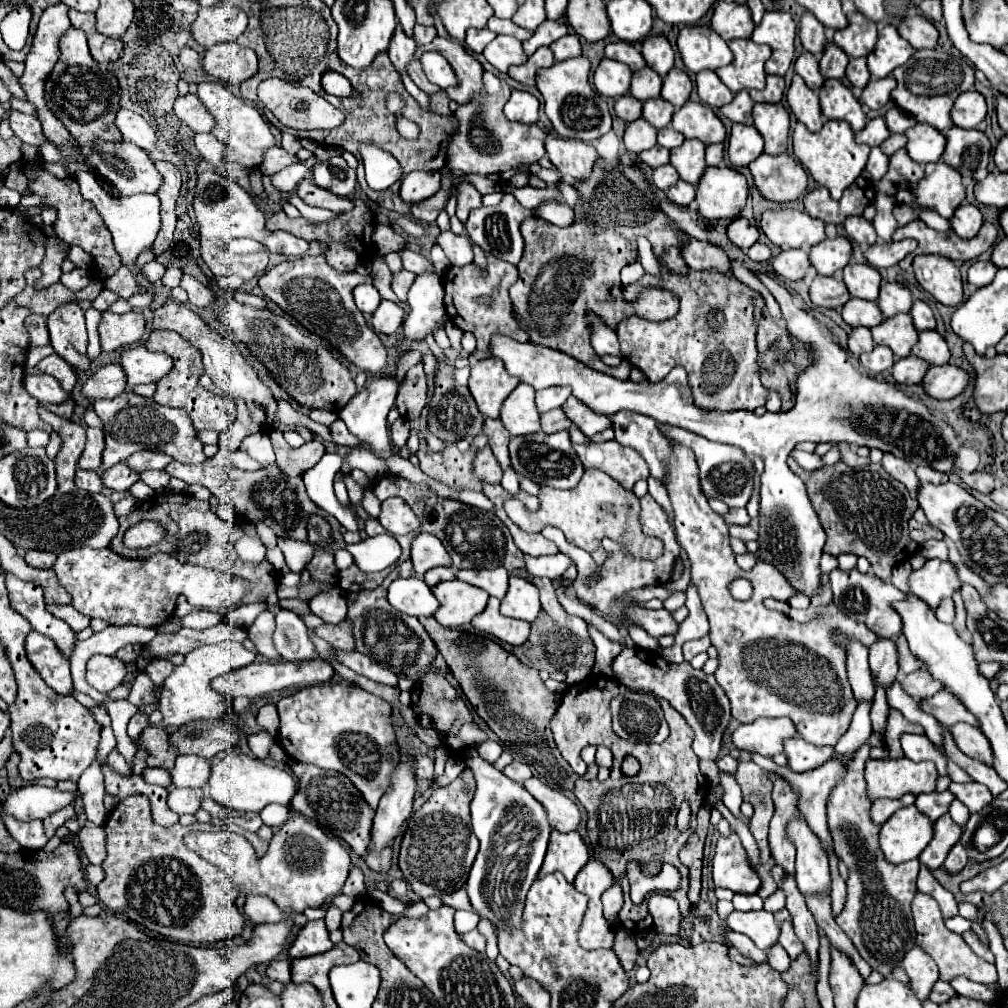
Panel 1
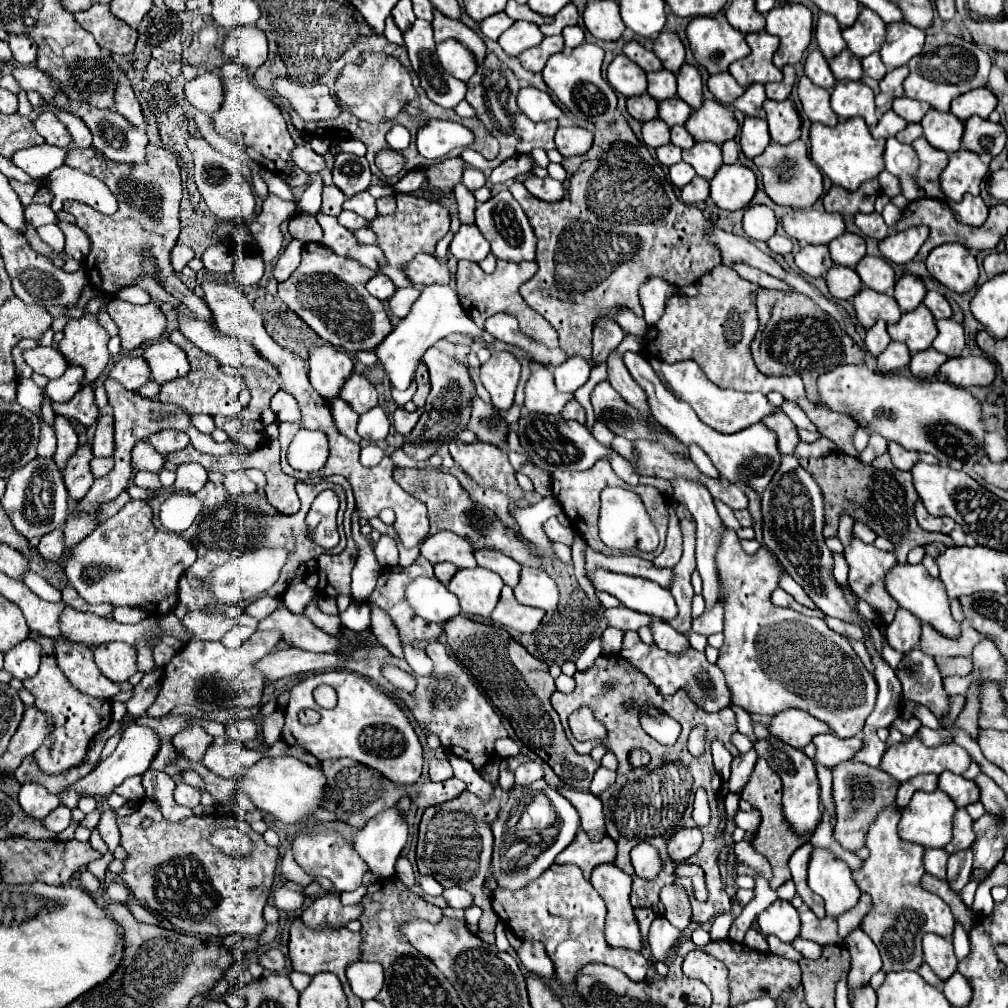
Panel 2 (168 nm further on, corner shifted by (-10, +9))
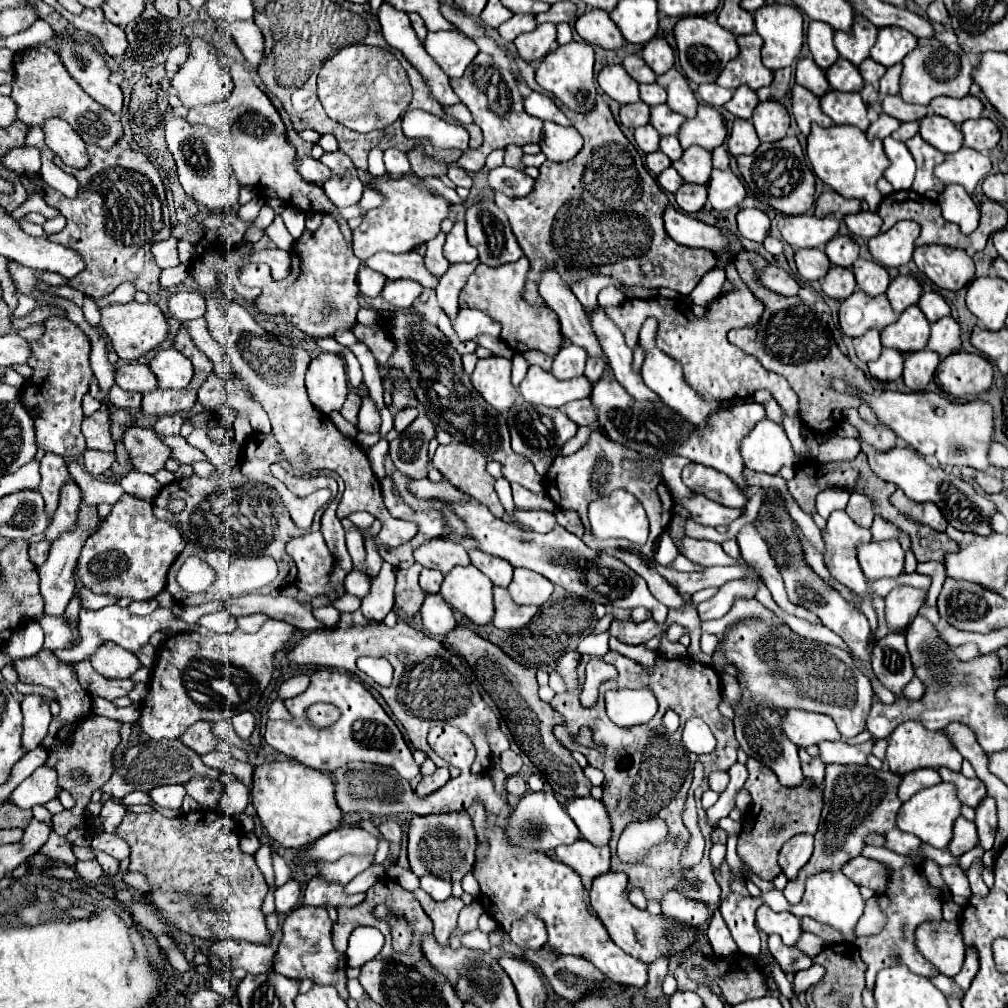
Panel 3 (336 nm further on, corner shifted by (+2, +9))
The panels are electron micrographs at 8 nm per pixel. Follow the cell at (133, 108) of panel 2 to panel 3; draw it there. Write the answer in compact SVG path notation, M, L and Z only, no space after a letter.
M66 34L56 36L56 42L60 46L60 56L66 70L82 86L82 90L110 112L120 114L122 90L110 82L110 70L104 58L96 54L90 44L74 42Z

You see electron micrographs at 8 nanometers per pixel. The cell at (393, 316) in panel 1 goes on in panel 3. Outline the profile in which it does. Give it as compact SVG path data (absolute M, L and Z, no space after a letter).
M388 280L382 290L382 298L390 302L396 310L406 310L414 304L422 290L424 288L412 280Z

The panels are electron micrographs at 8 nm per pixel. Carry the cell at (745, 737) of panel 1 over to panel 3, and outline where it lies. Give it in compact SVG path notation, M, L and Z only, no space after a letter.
M788 710L782 716L782 730L796 746L810 746L822 740L840 740L840 732L832 718L806 710Z

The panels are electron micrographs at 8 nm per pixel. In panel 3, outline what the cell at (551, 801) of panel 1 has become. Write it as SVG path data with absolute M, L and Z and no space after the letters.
M572 798L566 802L566 812L572 816L584 840L594 846L604 846L610 840L610 820L604 804L594 798Z

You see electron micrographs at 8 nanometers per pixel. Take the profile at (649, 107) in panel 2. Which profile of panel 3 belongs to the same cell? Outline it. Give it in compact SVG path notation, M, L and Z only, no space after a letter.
M642 100L640 102L634 102L634 104L620 106L620 122L626 128L644 126L644 124L648 124L648 118L650 118L650 108Z

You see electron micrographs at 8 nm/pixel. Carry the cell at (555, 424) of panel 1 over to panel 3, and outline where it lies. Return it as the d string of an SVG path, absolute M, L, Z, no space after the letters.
M590 398L572 400L572 402L564 404L564 408L560 408L560 410L578 426L596 426L596 410L594 410Z

